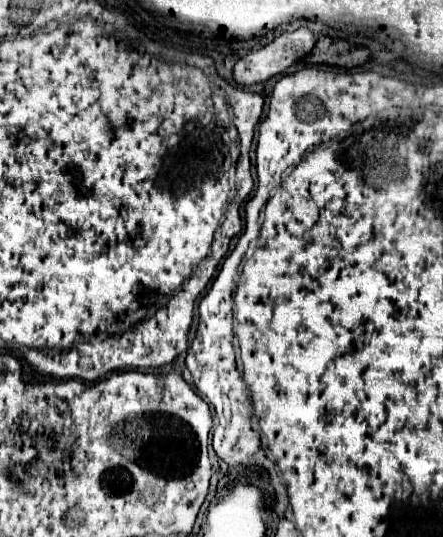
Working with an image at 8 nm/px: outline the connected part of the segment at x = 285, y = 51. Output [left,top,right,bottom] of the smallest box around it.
[233,27,315,85]

